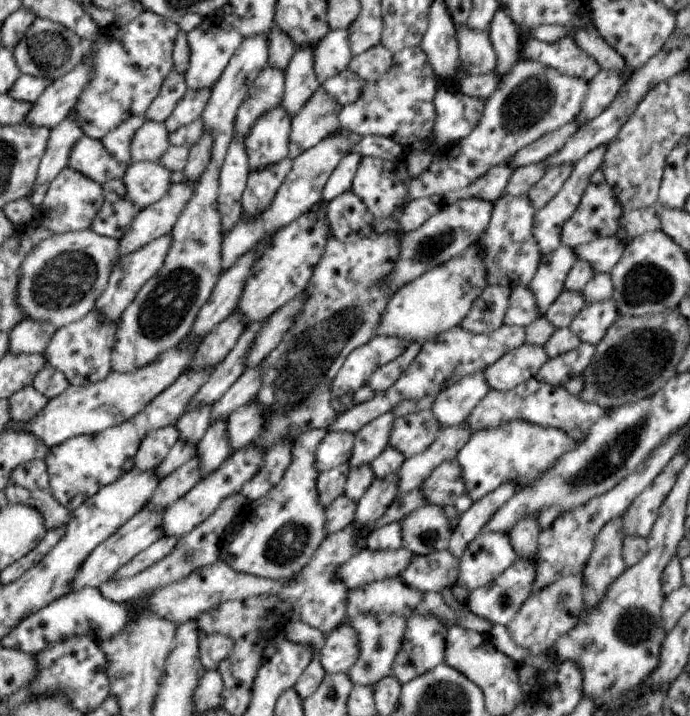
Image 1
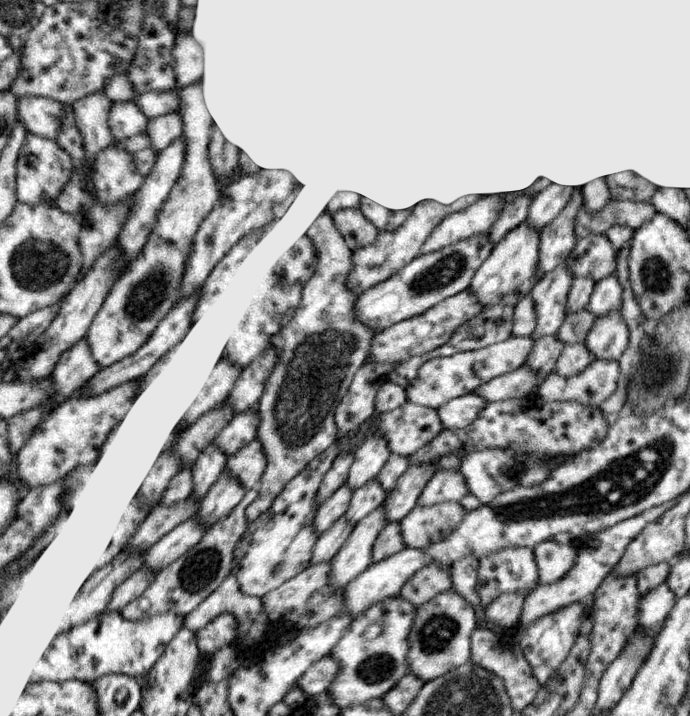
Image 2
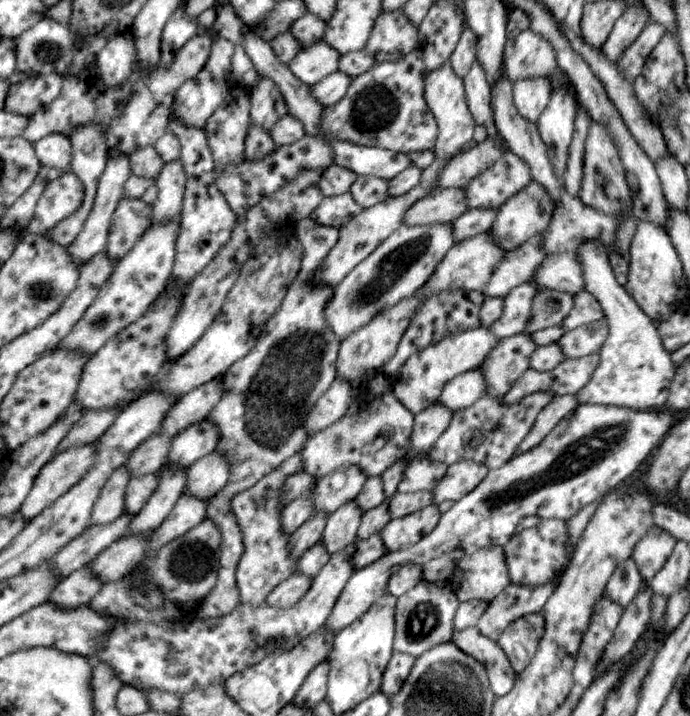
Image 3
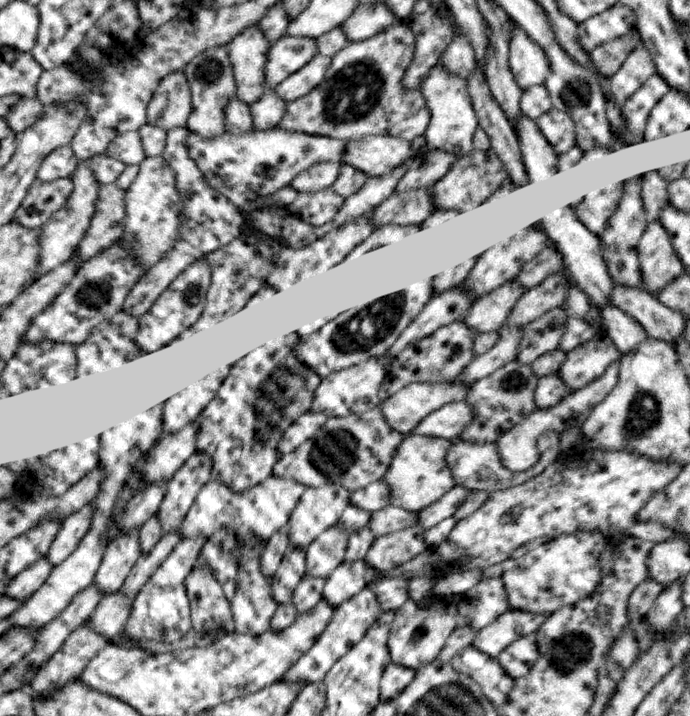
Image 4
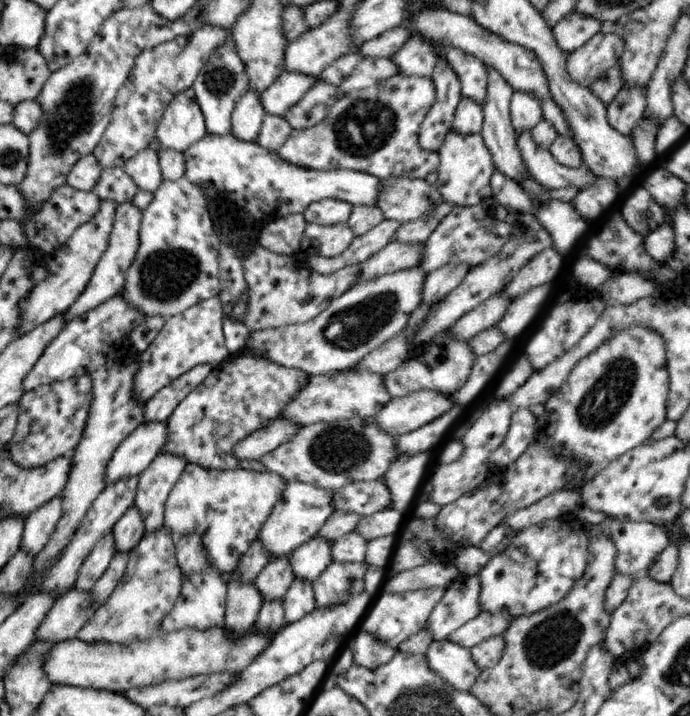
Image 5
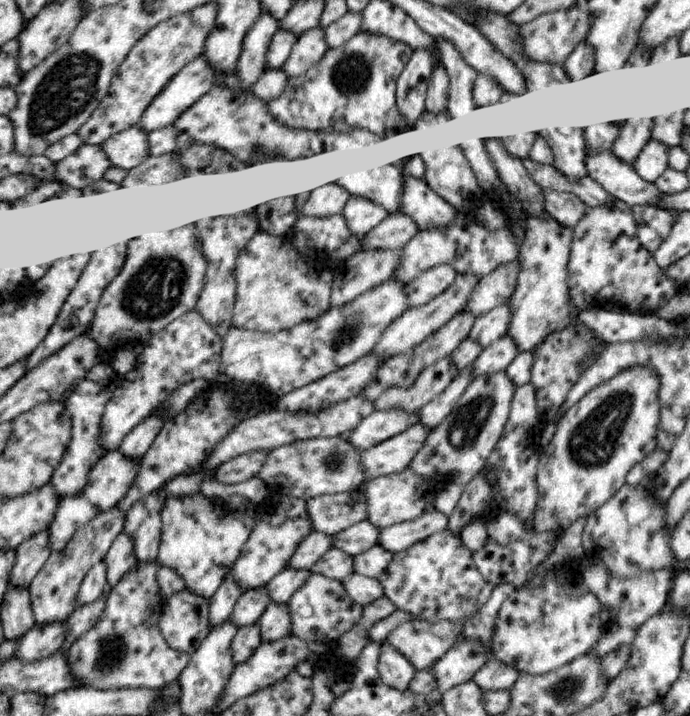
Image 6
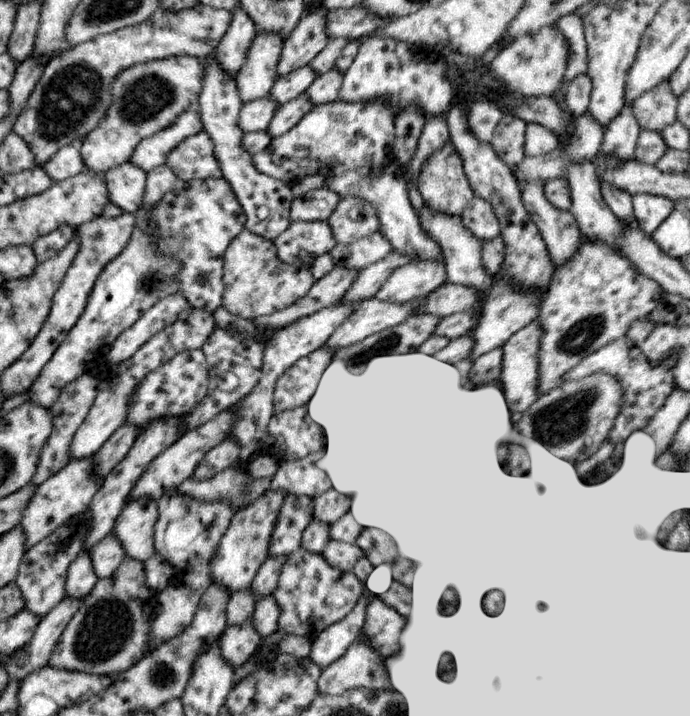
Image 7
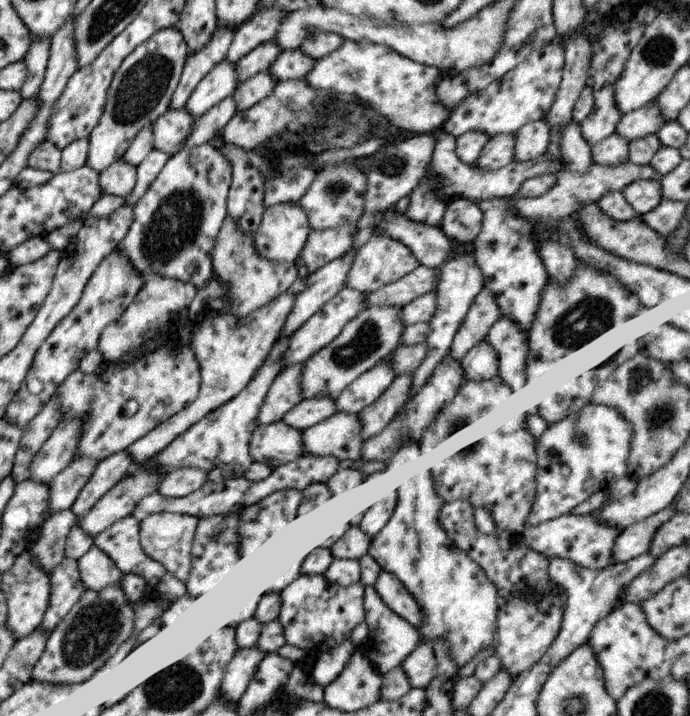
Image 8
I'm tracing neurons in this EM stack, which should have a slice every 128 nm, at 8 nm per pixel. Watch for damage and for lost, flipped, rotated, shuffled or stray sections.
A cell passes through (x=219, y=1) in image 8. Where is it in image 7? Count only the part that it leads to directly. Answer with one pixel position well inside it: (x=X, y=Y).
(x=257, y=79)

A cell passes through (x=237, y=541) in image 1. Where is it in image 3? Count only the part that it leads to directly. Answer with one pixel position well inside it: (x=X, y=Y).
(x=267, y=564)

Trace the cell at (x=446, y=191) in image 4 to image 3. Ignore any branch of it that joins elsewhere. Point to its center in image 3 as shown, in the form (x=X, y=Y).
(x=492, y=189)

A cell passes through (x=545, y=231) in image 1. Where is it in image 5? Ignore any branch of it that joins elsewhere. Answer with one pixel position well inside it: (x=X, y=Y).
(x=486, y=317)

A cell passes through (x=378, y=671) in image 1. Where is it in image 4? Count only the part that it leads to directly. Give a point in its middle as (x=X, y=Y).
(x=352, y=686)

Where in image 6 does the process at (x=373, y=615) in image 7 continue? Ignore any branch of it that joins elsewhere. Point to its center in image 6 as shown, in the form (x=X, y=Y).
(x=396, y=672)

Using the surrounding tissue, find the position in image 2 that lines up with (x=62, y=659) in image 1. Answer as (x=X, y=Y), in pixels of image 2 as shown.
(x=87, y=683)

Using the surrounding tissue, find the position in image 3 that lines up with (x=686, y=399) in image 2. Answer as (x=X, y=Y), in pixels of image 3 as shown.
(x=660, y=380)

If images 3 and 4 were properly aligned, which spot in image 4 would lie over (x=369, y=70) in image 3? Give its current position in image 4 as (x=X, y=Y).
(x=358, y=49)

